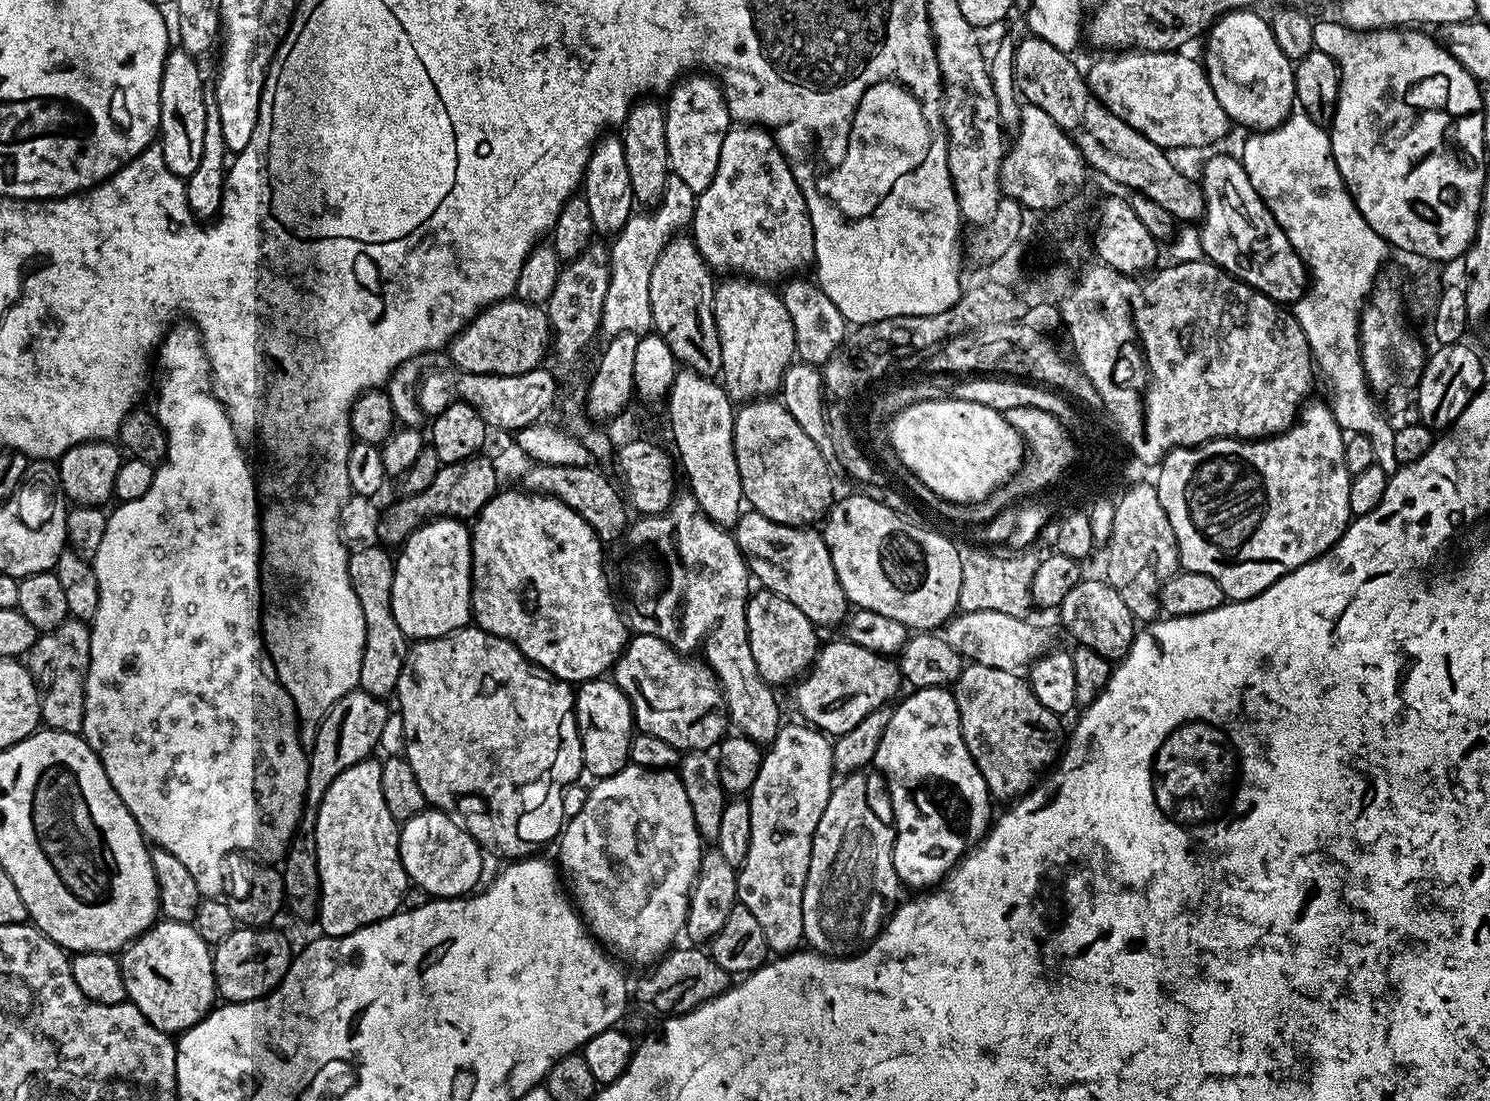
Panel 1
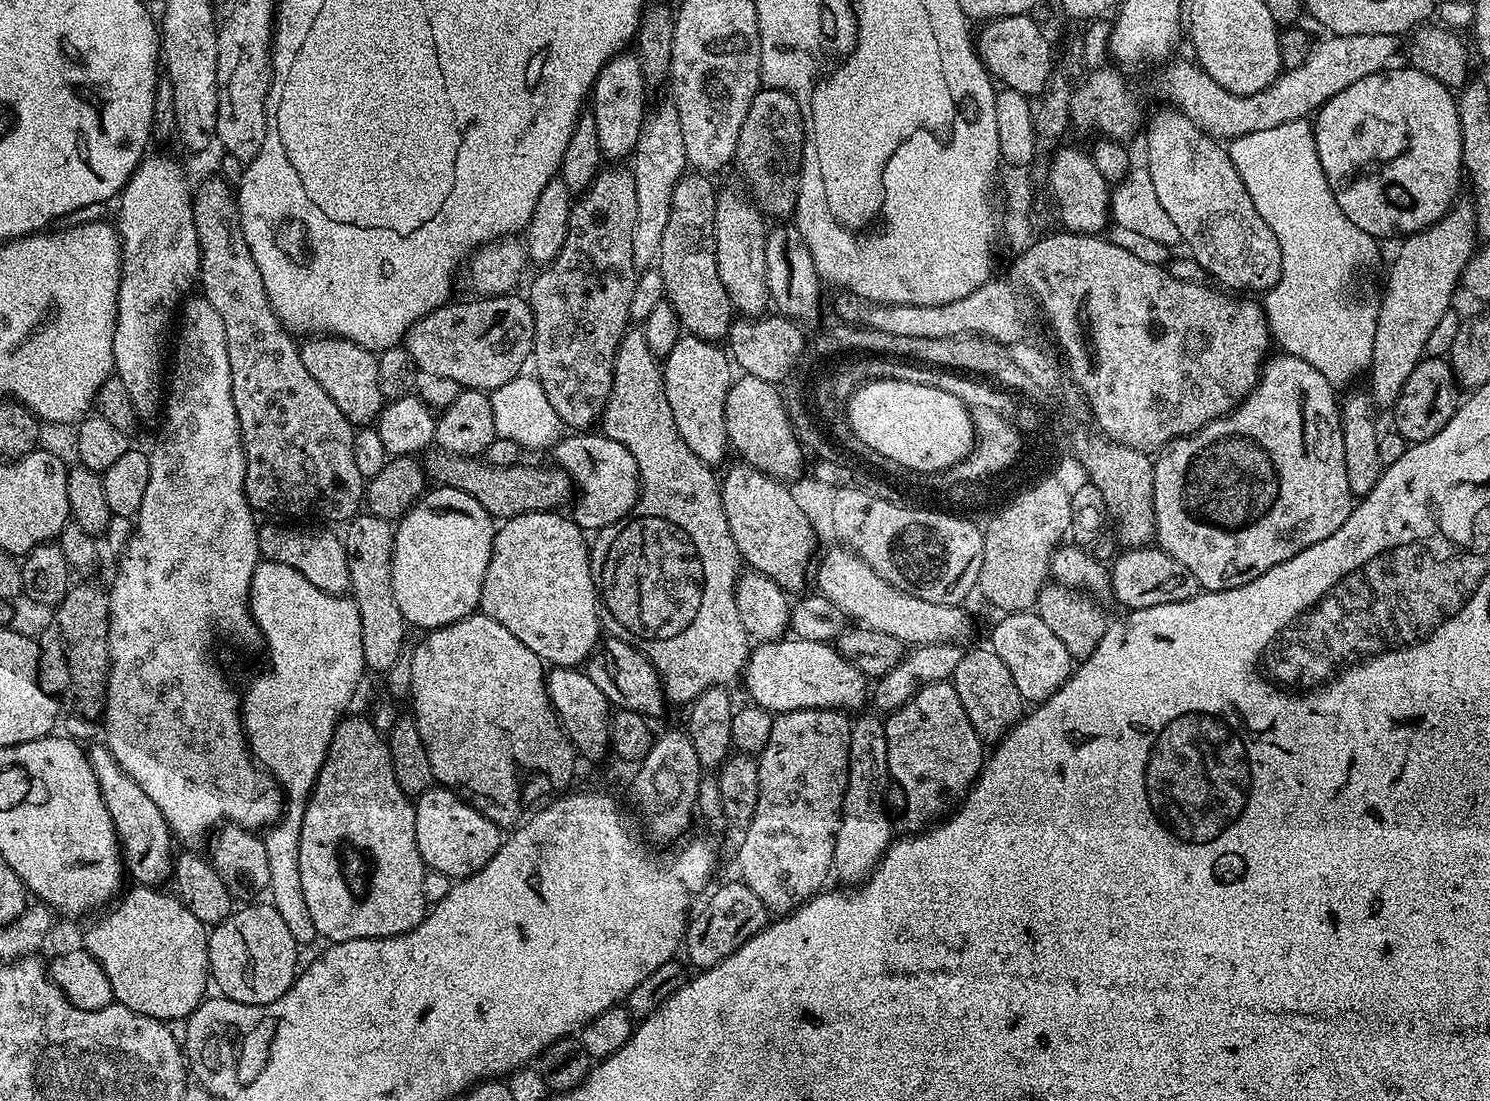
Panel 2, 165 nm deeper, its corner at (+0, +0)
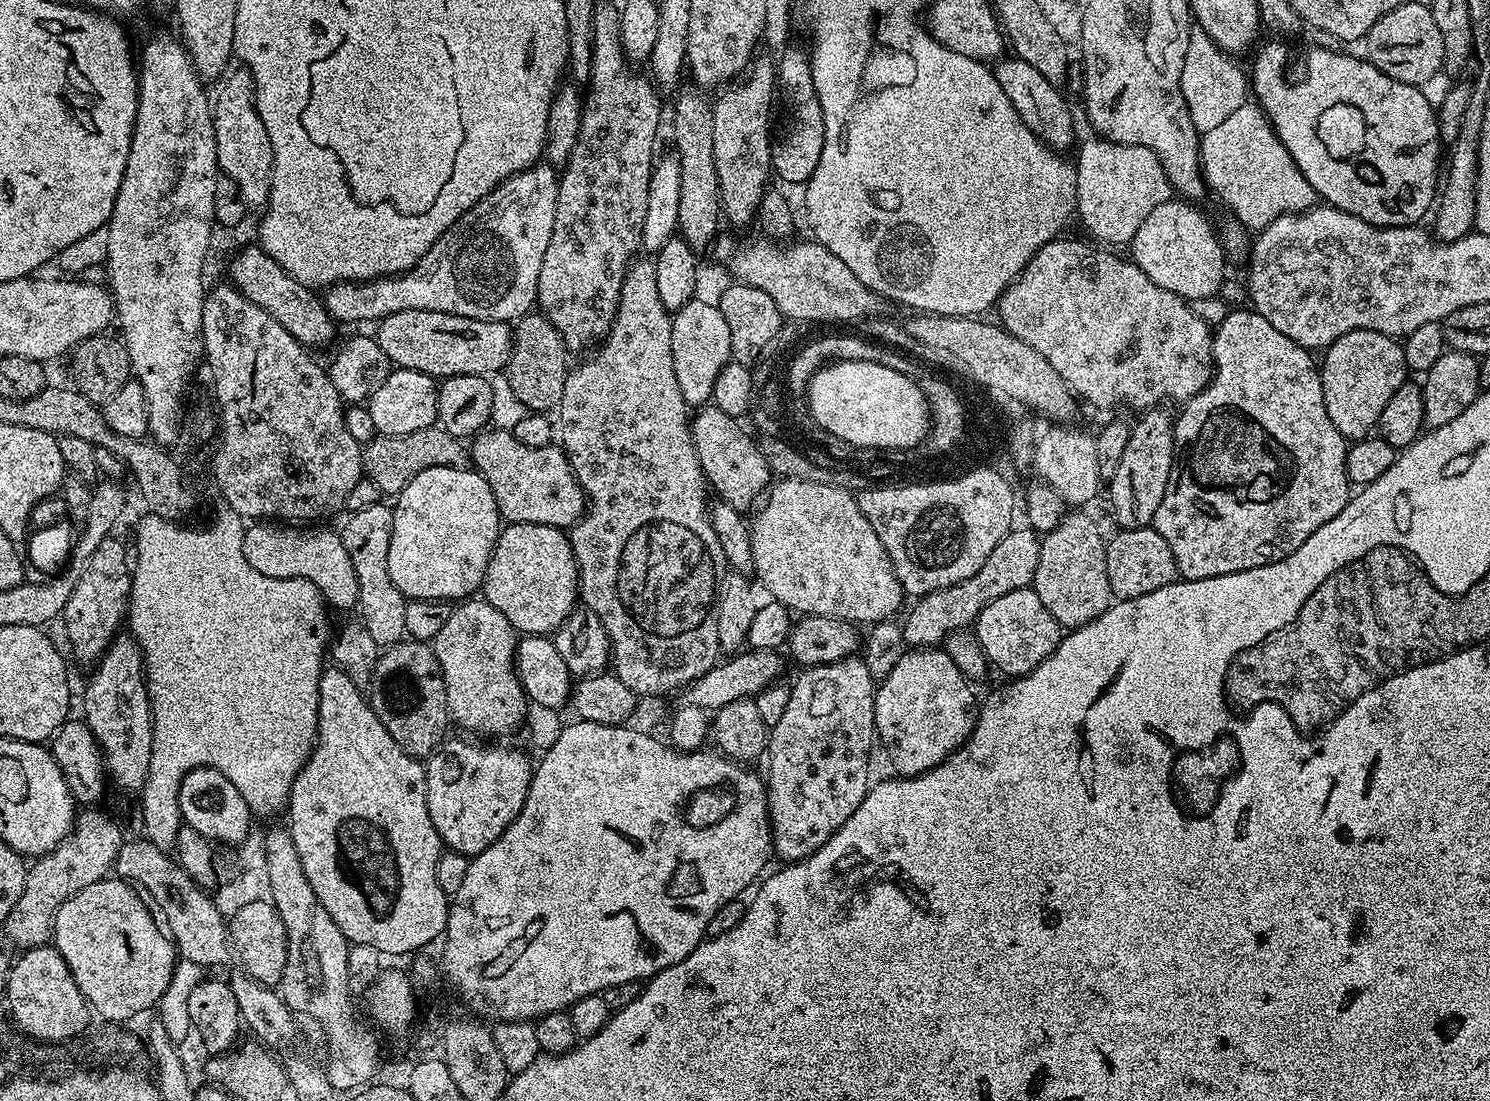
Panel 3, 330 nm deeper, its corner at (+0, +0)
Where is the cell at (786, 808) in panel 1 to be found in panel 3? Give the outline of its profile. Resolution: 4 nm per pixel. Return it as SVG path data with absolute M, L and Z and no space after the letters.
M849 658L830 662L829 664L820 664L816 668L804 668L801 676L796 681L791 681L790 703L782 714L781 720L770 729L768 738L768 751L766 761L768 760L768 772L766 771L766 787L768 790L768 820L772 824L772 852L781 856L781 861L795 862L806 860L812 856L827 842L836 831L858 810L858 806L864 800L864 795L868 793L870 779L868 780L868 751L874 744L874 733L876 723L874 722L874 702L876 701L877 681L872 679L870 670L864 665L863 659Z

